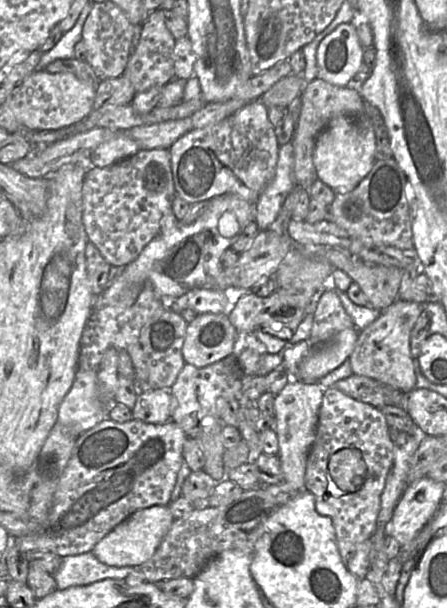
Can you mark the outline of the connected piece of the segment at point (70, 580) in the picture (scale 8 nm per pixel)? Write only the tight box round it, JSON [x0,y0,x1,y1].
[52,551,140,589]

